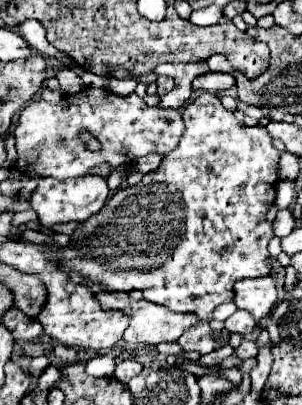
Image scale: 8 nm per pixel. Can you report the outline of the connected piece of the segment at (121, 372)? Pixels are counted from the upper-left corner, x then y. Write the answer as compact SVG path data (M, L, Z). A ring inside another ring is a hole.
M124 360L124 362L116 364L114 378L116 378L116 380L120 380L122 384L128 384L128 382L130 382L130 378L134 378L136 374L140 374L140 370L142 370L142 368L144 368L144 366L142 366L140 362L136 362L136 360Z

